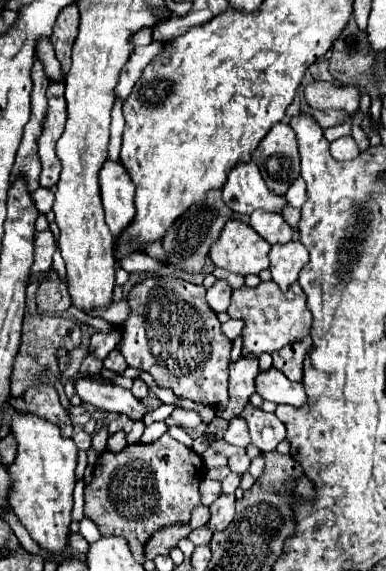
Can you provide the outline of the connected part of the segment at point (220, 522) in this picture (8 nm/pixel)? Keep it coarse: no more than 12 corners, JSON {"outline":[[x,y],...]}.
{"outline":[[220,495],[210,505],[206,523],[214,533],[234,519],[234,495]]}

